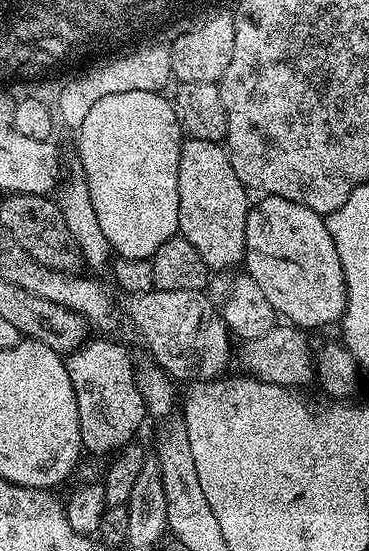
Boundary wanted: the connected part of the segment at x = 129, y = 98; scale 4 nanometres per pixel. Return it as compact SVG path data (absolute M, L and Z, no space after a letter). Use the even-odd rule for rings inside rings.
M125 91L107 95L92 105L83 125L77 129L76 137L78 157L82 160L80 169L92 195L92 207L96 207L96 219L100 219L100 231L104 231L111 250L119 258L152 258L158 247L168 243L170 237L178 233L178 172L184 130L173 100L154 91Z

